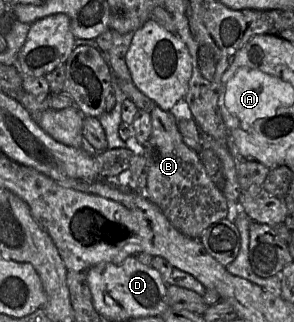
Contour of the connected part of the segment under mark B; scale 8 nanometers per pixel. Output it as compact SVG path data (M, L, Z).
M155 106L151 112L151 136L140 152L147 165L146 197L157 205L171 224L184 235L199 239L213 223L227 218L228 201L222 189L209 177L197 152L187 146L170 111Z

